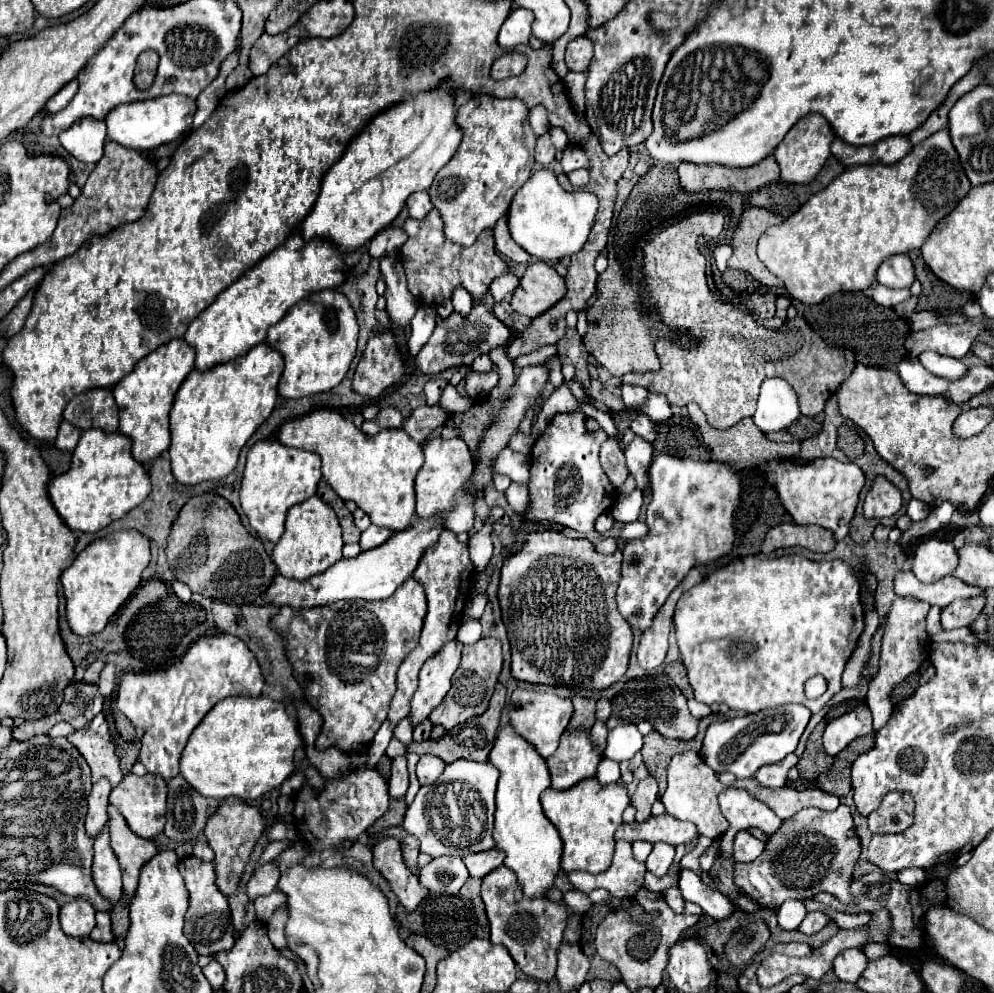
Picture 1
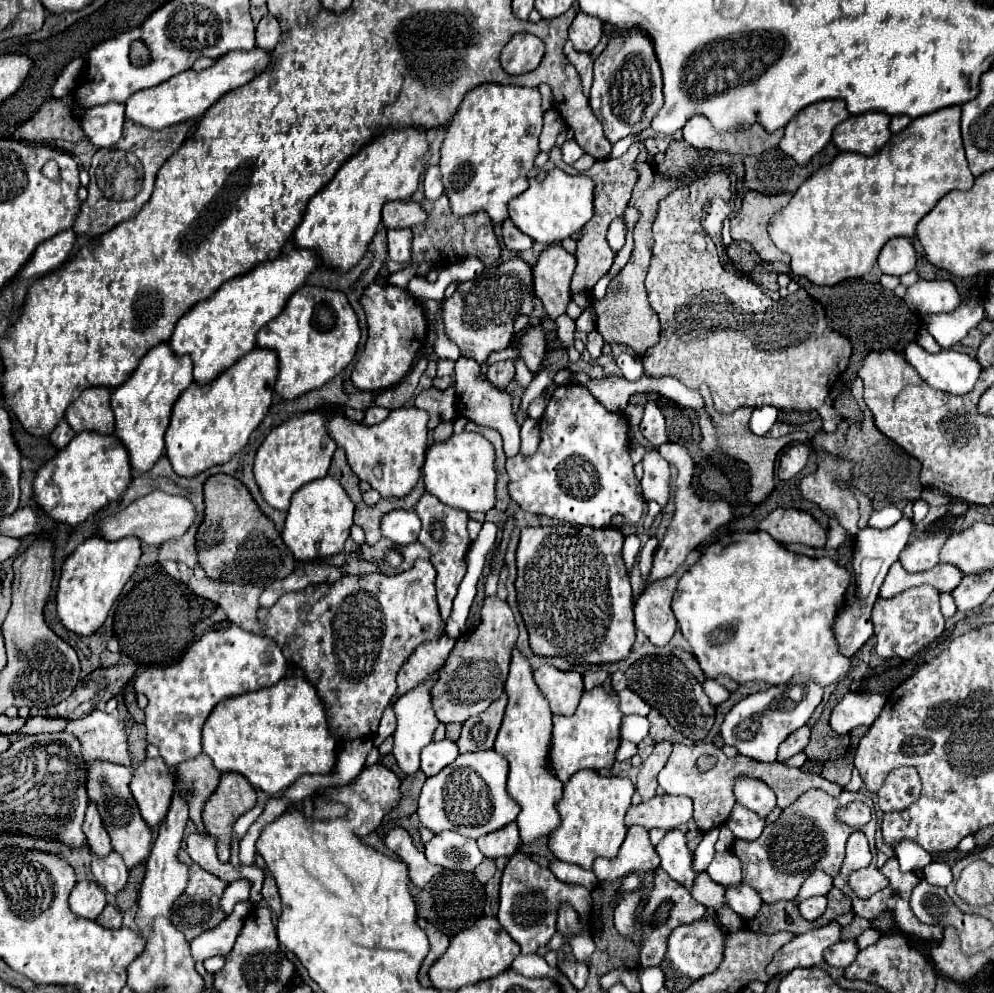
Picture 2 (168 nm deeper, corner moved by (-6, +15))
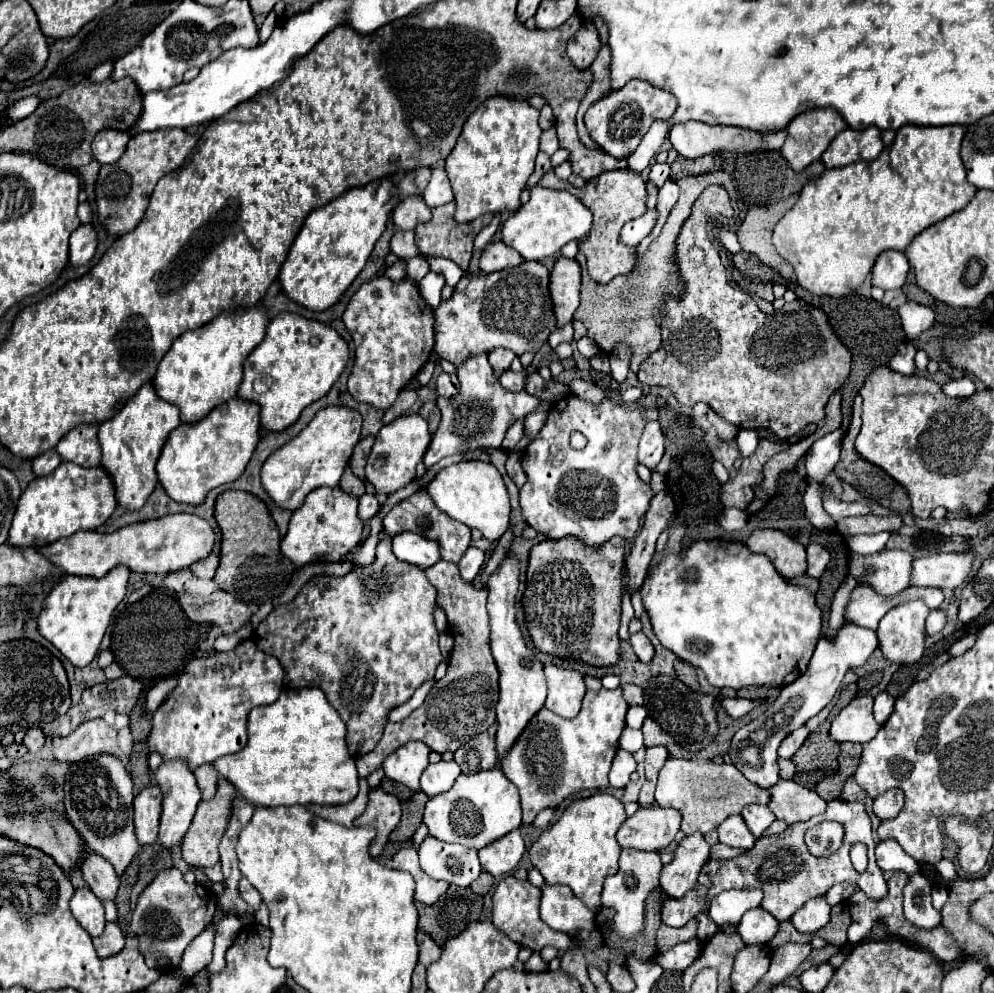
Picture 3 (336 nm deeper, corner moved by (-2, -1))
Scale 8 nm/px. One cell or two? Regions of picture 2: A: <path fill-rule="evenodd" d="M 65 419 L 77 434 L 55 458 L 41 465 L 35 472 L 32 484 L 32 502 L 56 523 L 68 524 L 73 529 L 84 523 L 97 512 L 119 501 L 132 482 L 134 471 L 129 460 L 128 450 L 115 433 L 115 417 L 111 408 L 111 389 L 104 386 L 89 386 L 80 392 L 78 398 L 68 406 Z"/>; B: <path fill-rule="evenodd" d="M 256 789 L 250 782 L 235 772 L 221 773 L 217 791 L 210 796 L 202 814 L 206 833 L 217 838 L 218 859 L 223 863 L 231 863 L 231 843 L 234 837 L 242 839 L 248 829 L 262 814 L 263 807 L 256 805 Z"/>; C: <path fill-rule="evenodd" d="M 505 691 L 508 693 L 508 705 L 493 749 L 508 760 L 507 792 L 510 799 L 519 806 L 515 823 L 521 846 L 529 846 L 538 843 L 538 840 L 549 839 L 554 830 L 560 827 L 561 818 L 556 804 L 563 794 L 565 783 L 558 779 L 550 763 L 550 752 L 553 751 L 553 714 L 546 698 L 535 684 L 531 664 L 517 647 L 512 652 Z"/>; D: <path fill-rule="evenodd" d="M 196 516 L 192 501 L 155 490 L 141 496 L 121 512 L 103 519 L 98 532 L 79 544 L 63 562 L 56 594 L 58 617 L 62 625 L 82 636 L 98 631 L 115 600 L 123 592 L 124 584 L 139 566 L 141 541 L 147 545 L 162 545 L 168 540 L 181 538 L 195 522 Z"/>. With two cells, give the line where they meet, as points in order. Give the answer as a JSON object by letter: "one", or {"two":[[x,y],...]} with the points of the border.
{"A":{"two":[[77,433],[83,430],[107,434],[114,433]]},"B":{"two":[[255,805],[233,824],[232,828],[235,836]]},"C":"one","D":{"two":[[98,532],[106,539],[118,539],[126,535],[136,535],[141,540]]}}

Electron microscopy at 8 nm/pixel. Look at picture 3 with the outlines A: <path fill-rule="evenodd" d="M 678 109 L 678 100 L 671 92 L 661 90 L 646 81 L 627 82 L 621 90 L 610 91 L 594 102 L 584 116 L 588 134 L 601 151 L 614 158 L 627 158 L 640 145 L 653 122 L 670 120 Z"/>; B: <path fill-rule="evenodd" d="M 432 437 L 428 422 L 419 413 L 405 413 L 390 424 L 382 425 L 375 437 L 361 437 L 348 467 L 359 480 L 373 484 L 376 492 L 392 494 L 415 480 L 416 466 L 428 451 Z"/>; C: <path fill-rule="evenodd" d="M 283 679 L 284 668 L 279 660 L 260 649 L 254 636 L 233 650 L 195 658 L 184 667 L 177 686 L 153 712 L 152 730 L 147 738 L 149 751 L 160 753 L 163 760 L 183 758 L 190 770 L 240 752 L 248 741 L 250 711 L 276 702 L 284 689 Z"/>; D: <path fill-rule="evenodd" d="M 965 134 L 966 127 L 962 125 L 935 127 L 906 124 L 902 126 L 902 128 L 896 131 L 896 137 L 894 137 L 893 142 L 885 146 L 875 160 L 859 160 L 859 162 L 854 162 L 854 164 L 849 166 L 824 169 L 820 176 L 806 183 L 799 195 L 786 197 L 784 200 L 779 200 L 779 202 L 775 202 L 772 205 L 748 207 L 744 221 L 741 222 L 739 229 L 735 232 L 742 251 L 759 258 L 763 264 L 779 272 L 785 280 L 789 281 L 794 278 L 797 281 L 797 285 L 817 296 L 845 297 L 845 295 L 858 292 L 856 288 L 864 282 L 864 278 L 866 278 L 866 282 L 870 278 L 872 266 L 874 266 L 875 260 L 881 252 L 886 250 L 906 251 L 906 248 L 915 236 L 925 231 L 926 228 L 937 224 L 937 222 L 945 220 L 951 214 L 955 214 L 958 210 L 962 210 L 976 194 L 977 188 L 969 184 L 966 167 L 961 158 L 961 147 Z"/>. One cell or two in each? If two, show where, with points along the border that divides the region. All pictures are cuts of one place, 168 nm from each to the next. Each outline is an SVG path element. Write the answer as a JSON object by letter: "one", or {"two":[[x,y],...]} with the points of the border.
{"A":"one","B":{"two":[[375,437],[364,467],[365,479]]},"C":"one","D":{"two":[[797,195],[795,202],[775,224],[771,235],[773,246],[793,269],[794,277]]}}

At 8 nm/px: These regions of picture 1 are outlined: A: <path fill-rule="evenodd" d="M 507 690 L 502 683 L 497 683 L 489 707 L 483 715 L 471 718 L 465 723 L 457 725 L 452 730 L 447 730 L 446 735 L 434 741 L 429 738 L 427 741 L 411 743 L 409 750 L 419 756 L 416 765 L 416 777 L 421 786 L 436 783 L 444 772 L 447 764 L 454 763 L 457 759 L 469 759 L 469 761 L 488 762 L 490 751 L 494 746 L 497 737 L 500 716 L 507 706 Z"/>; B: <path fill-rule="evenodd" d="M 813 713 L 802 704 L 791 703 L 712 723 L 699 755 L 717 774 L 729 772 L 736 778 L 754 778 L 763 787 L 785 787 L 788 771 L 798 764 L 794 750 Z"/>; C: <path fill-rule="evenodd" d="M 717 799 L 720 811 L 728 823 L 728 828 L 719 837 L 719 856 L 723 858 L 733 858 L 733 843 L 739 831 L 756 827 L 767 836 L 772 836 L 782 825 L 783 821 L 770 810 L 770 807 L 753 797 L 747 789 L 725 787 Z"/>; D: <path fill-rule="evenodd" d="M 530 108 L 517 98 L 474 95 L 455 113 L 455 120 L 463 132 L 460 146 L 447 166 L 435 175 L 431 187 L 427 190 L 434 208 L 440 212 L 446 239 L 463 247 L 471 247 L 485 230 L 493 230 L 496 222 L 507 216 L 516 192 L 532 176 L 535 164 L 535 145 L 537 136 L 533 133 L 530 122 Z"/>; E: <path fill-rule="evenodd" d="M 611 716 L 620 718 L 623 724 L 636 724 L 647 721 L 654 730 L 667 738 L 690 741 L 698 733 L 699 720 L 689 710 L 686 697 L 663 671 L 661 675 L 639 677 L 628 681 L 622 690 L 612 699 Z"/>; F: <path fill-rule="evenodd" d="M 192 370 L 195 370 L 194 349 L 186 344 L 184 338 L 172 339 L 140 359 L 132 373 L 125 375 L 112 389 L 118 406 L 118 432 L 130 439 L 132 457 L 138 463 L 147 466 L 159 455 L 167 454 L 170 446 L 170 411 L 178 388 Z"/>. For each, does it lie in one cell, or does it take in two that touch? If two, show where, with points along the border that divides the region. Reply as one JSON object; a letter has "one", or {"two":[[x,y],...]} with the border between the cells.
{"A":{"two":[[419,756],[424,753],[431,753],[446,764]]},"B":{"two":[[792,752],[777,762],[763,765],[754,774],[754,777]]},"C":"one","D":"one","E":"one","F":"one"}

